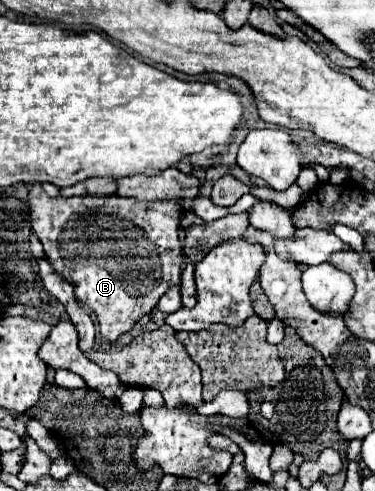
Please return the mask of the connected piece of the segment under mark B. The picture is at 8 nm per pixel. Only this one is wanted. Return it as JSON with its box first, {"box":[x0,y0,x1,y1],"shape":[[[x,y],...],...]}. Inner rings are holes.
{"box":[29,183,183,343],"shape":[[[39,183],[29,191],[33,233],[45,249],[55,273],[73,285],[77,301],[93,309],[99,319],[101,335],[111,343],[127,333],[143,315],[151,313],[159,297],[181,279],[183,251],[179,241],[181,209],[177,201],[135,201],[119,195],[85,195],[51,199]]]}

